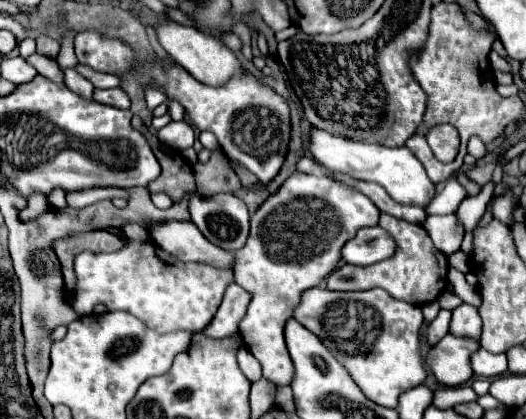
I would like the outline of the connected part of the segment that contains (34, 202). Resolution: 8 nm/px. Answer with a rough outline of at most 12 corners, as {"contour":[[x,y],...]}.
{"contour":[[45,193],[29,195],[21,219],[33,219],[49,208]]}

